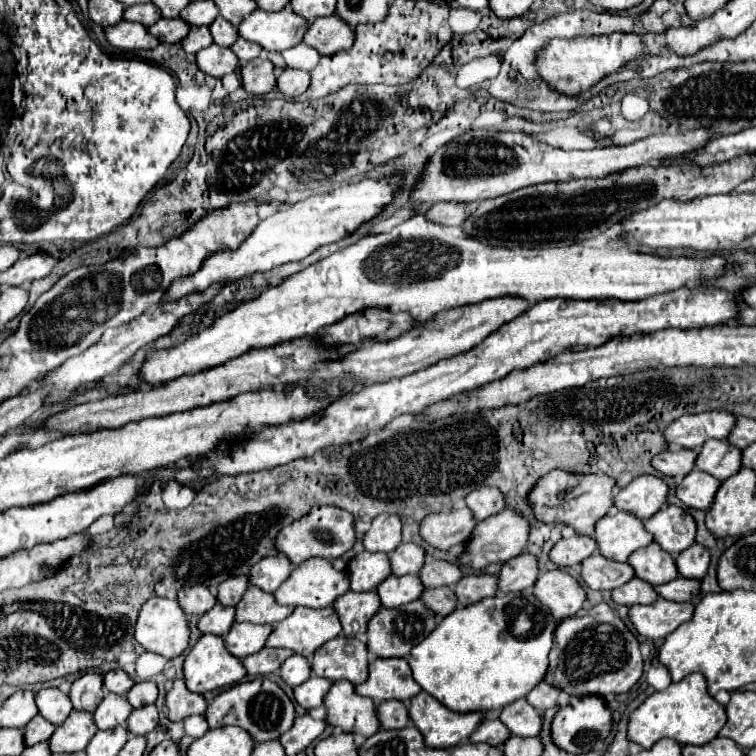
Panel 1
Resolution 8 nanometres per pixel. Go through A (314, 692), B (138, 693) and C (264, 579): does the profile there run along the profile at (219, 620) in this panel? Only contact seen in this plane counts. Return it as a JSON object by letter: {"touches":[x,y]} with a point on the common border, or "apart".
{"A":"apart","B":"apart","C":"apart"}

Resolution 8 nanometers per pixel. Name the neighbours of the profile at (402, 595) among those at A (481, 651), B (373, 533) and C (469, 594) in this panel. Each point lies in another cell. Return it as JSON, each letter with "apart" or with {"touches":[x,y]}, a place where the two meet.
{"A":"apart","B":"apart","C":"apart"}

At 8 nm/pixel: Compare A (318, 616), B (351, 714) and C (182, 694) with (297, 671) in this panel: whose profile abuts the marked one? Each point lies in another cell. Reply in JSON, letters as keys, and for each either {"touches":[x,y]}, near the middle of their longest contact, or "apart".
{"A":{"touches":[302,655]},"B":"apart","C":"apart"}

